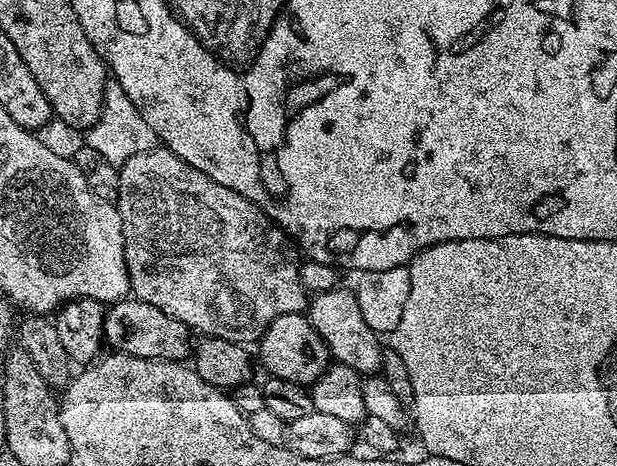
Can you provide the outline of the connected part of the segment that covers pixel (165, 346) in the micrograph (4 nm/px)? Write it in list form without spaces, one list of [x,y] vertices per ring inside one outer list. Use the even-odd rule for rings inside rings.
[[[133,298],[119,300],[107,307],[102,335],[105,343],[109,345],[109,347],[110,344],[114,347],[111,349],[113,349],[115,353],[123,356],[135,356],[136,358],[144,358],[145,360],[182,362],[185,361],[192,352],[192,333],[189,328],[184,326],[184,322],[176,322],[176,318],[164,314],[164,310],[156,310],[156,306],[148,306],[148,302]]]

